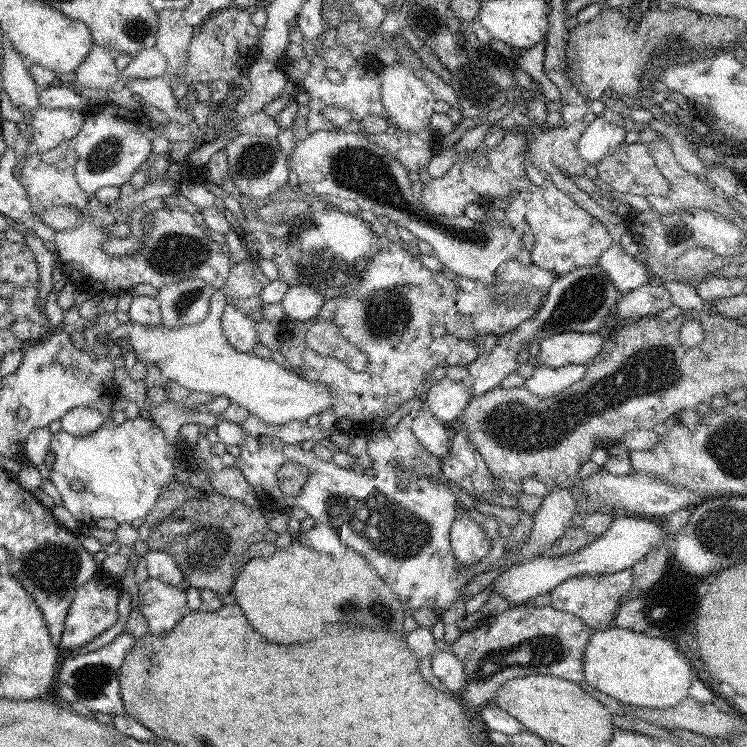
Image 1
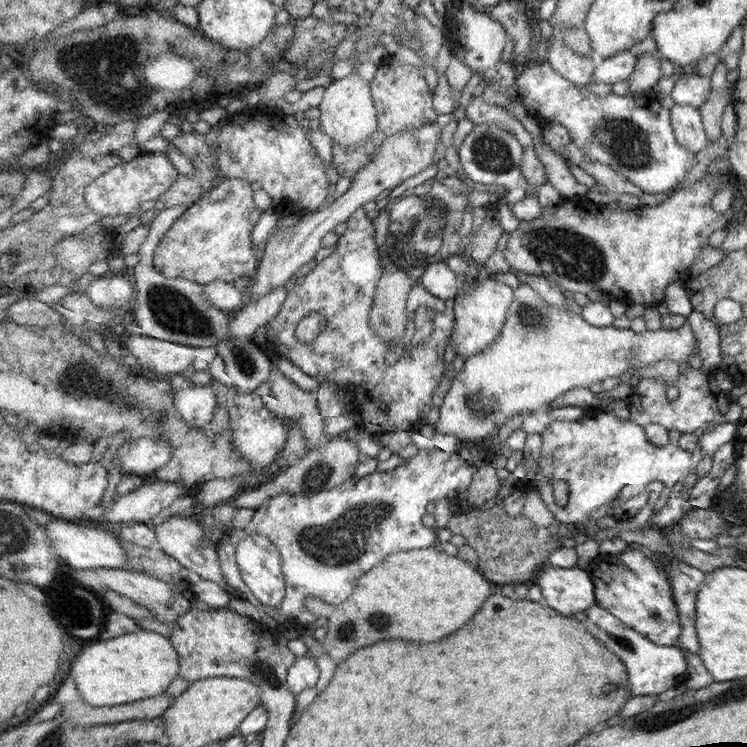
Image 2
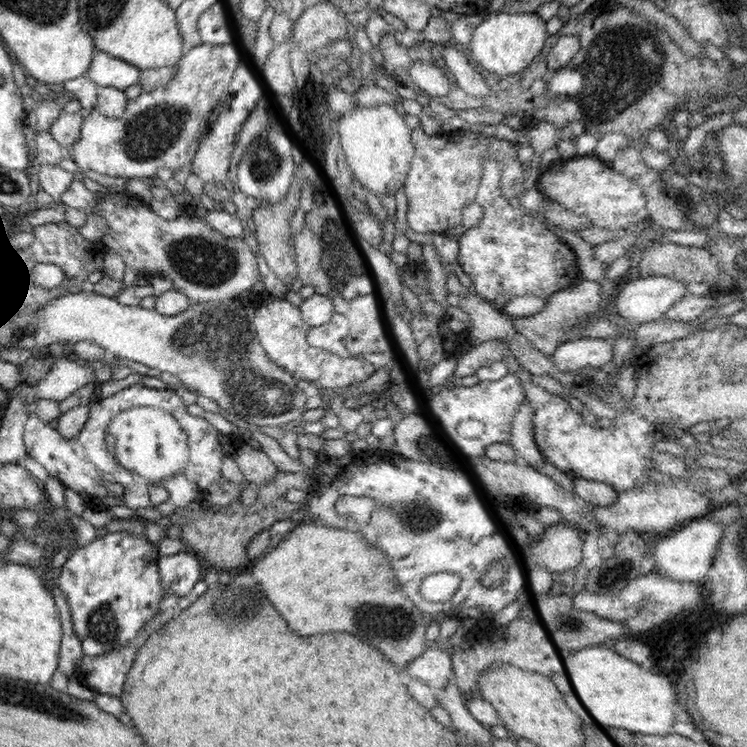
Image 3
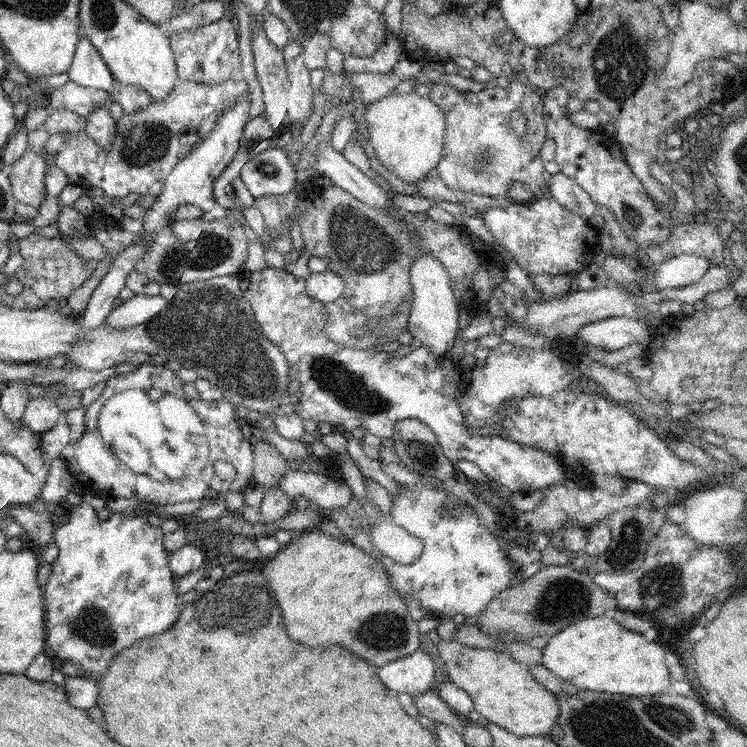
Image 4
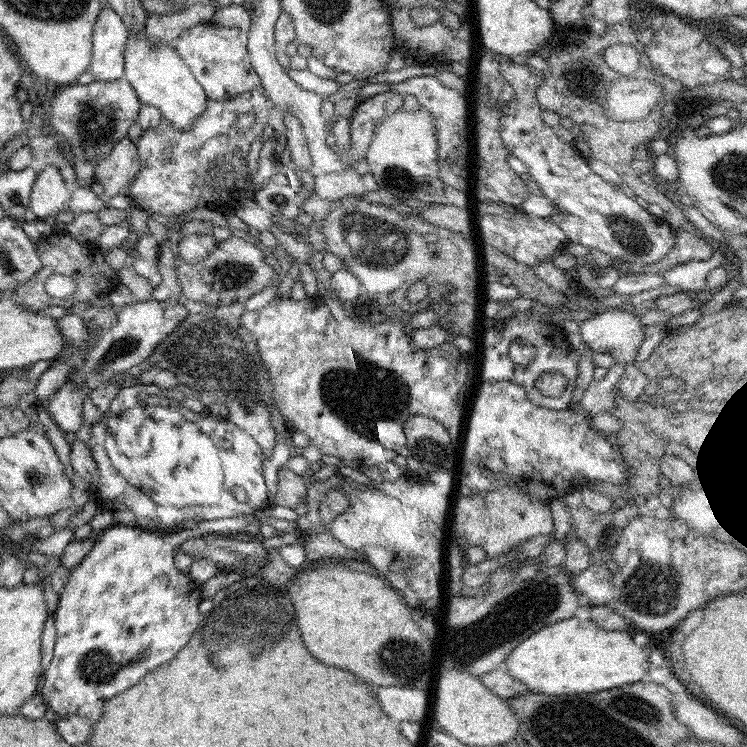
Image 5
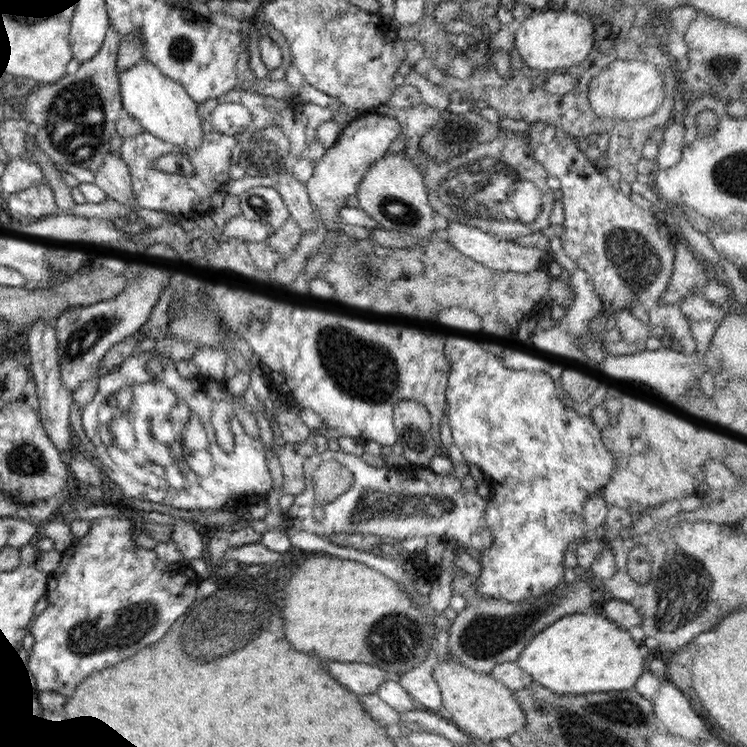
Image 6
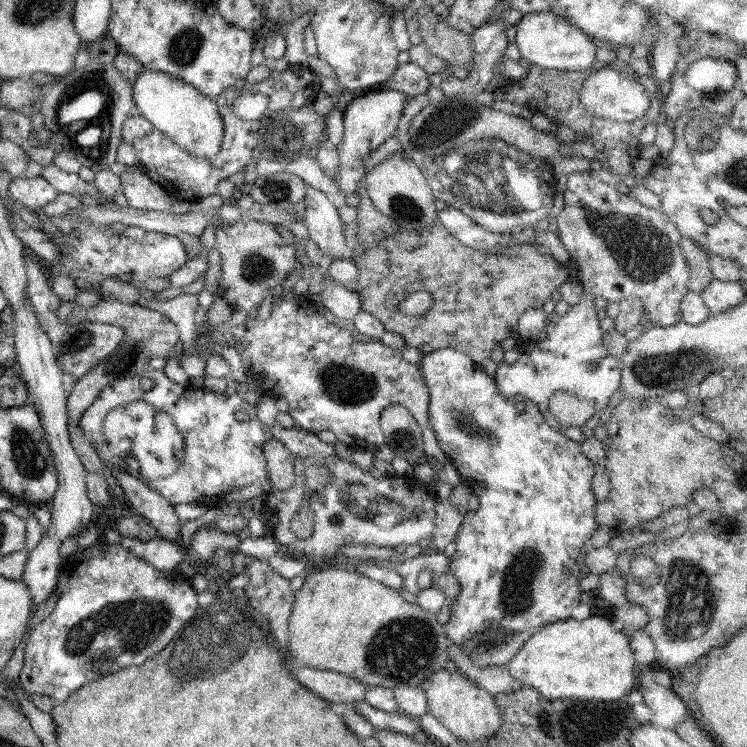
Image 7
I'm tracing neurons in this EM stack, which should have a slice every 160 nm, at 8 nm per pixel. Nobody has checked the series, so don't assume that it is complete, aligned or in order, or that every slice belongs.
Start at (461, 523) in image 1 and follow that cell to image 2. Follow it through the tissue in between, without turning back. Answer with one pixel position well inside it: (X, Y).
(257, 561)

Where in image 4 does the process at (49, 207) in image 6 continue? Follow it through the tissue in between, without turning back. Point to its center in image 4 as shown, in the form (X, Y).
(27, 178)

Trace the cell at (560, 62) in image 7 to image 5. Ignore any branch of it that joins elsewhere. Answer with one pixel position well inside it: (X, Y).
(507, 22)

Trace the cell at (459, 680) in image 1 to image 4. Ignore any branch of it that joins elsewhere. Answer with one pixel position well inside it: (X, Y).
(416, 673)

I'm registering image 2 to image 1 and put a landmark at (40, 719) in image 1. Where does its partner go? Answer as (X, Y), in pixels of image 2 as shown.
(707, 705)

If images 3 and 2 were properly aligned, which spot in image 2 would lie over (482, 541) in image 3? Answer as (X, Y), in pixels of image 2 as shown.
(277, 560)

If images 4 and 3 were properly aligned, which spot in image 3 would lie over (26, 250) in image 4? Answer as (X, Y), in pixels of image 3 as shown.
(59, 238)

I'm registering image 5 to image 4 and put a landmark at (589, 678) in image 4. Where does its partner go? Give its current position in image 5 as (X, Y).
(566, 681)

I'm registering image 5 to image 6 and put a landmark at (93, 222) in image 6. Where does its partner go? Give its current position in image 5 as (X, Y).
(108, 222)

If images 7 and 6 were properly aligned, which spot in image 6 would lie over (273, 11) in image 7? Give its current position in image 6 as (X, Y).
(261, 26)

